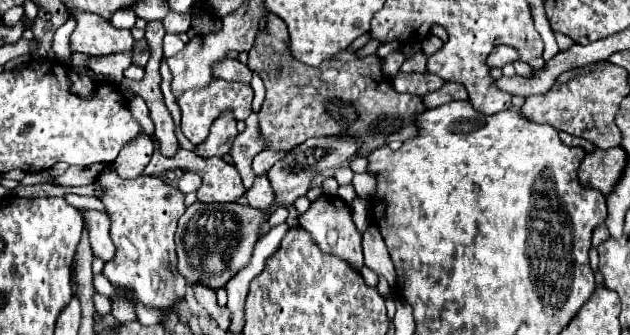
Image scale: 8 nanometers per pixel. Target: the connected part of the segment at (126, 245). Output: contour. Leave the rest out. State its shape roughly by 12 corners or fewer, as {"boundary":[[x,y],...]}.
{"boundary":[[97,177],[117,247],[103,275],[145,307],[185,295],[175,269],[183,193]]}

